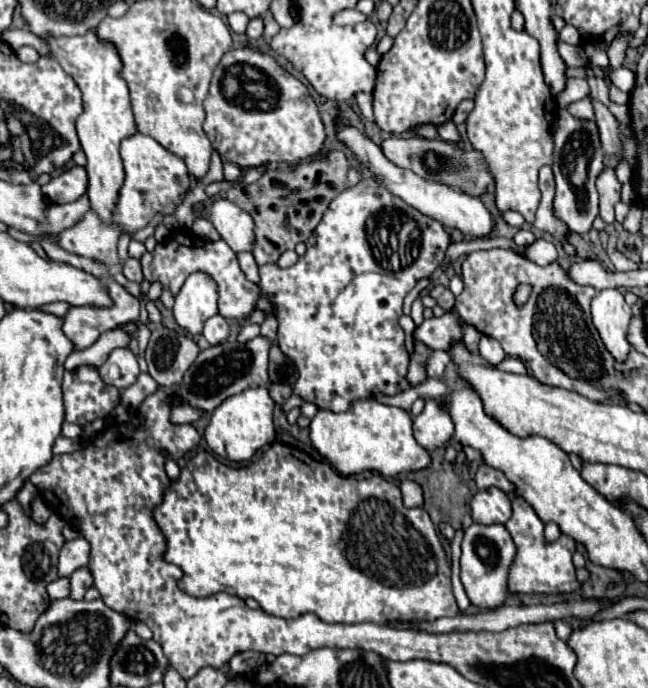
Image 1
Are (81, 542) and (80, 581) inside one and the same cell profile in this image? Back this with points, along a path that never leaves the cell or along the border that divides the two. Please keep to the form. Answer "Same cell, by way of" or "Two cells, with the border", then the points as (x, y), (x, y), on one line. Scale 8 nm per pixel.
Two cells, with the border (69, 578), (75, 571), (77, 571), (77, 569), (88, 566)

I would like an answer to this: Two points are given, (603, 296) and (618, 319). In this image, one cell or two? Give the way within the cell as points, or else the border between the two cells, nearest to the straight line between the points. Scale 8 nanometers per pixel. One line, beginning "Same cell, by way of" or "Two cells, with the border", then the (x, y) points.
Same cell, by way of (618, 304)

